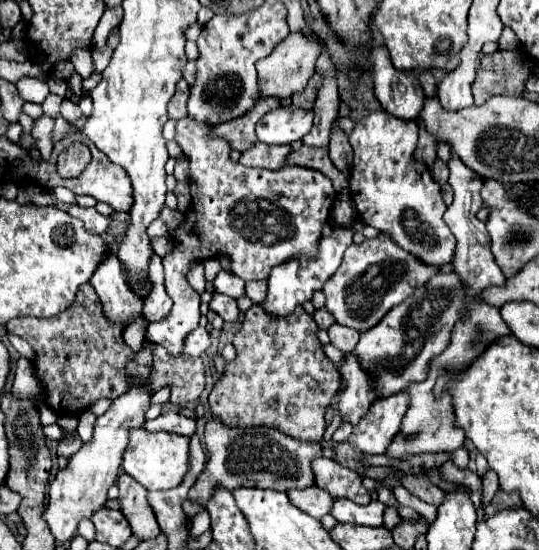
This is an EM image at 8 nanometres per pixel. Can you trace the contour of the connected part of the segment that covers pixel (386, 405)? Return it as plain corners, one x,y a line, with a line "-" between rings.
395,393
393,397
385,397
383,401
375,401
369,409
369,413
359,421
359,425
353,429
353,435
341,443
335,451
337,451
337,461
349,469
357,469
357,465
365,465
361,459
359,459
359,451
363,453
371,453
371,455
377,455
377,453
383,453
387,449
387,445
391,443
393,435
399,431
399,423
403,419
403,413
409,405
409,399
405,393

